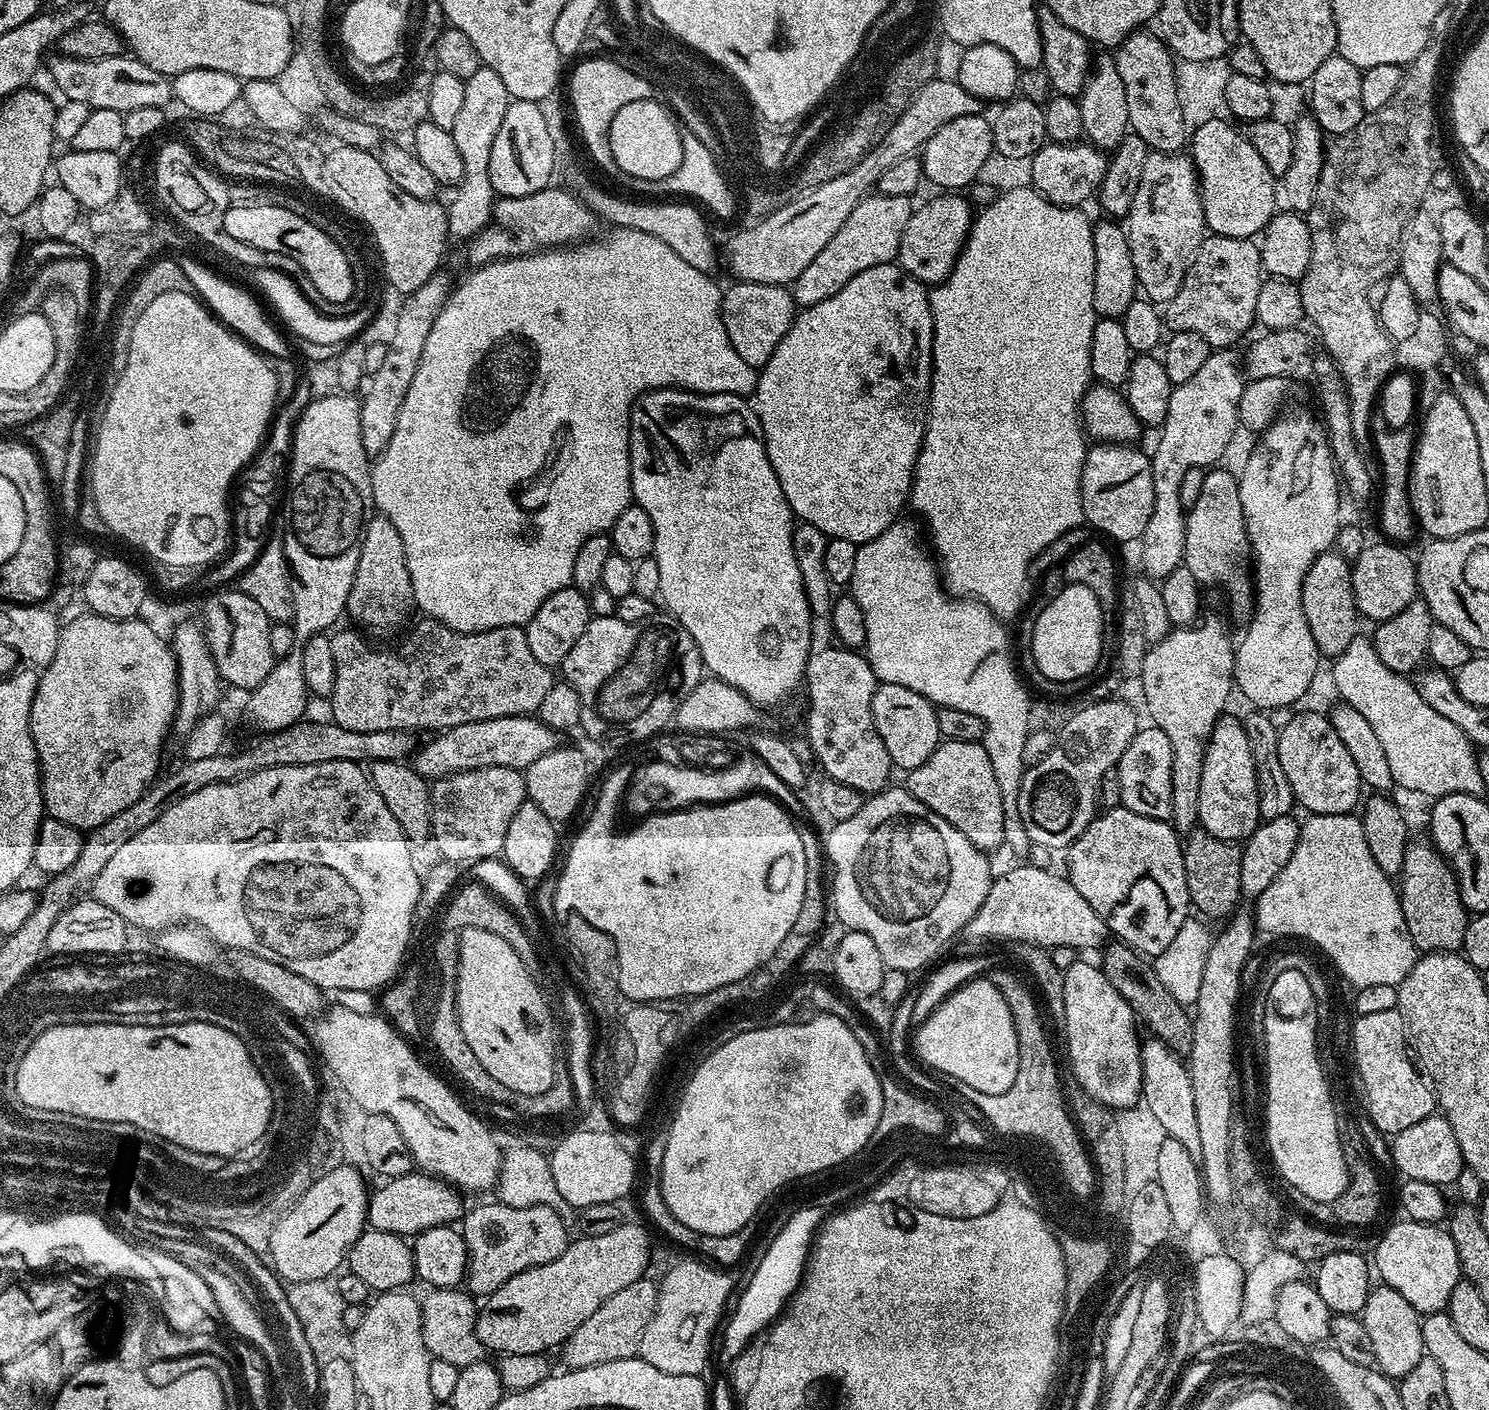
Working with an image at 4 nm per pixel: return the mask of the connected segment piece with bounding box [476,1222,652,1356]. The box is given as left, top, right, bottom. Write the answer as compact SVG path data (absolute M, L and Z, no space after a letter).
M625 1222L611 1234L598 1238L580 1236L554 1262L522 1270L510 1282L502 1282L494 1294L479 1305L476 1332L481 1349L495 1354L548 1354L564 1341L618 1290L638 1282L645 1275L652 1256L649 1229L643 1223Z

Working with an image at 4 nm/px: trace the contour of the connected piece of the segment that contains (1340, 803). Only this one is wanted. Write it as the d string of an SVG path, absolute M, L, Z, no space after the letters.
M1297 712L1280 728L1278 762L1286 782L1290 782L1293 801L1314 816L1349 814L1361 803L1362 783L1350 753L1338 738L1329 717L1322 713Z

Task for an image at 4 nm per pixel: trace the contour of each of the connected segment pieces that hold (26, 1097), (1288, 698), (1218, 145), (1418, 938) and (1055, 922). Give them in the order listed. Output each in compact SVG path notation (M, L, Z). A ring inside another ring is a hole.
M143 1022L144 1024L58 1024L53 1023L26 1050L17 1072L18 1098L26 1102L26 1106L38 1110L62 1111L63 1114L81 1116L86 1119L105 1120L106 1122L122 1122L130 1126L141 1127L151 1135L175 1146L177 1149L202 1151L203 1154L224 1155L234 1158L239 1152L247 1150L251 1144L260 1144L268 1131L268 1103L272 1101L271 1090L266 1086L266 1078L254 1066L252 1055L247 1046L230 1030L222 1026L206 1022L186 1022L180 1025L162 1025L159 1022Z
M1300 412L1297 416L1281 415L1273 420L1272 425L1259 437L1260 445L1248 456L1248 461L1244 464L1244 473L1239 473L1240 493L1242 494L1242 510L1244 511L1244 521L1248 531L1248 543L1251 555L1254 557L1254 611L1247 621L1248 629L1244 632L1244 637L1238 640L1235 645L1236 657L1234 658L1234 688L1237 693L1241 692L1246 699L1260 710L1273 710L1272 708L1291 709L1296 699L1300 698L1310 686L1314 674L1322 667L1322 657L1318 646L1314 642L1314 634L1310 634L1310 626L1306 622L1306 614L1302 614L1302 582L1306 578L1306 570L1322 553L1329 551L1335 545L1336 535L1342 523L1340 517L1340 492L1342 496L1342 480L1338 475L1335 460L1332 459L1332 445L1328 443L1328 433L1321 421L1316 420L1308 412Z
M1227 119L1211 120L1190 136L1190 159L1200 178L1204 222L1209 233L1226 238L1256 238L1278 211L1278 180L1250 146L1243 131Z
M1409 843L1398 877L1398 891L1402 918L1406 918L1406 930L1410 930L1417 953L1459 953L1463 949L1470 913L1462 902L1452 867L1431 843Z
M1020 864L1005 876L997 875L980 909L970 918L967 935L976 940L1014 940L1019 944L1036 944L1051 950L1058 946L1103 949L1109 943L1106 922L1094 914L1094 906L1074 890L1067 875L1039 868L1036 864Z

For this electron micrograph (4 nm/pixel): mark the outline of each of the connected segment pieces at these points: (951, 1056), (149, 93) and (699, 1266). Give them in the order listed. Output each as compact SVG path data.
M977 978L964 984L915 1029L915 1055L924 1059L934 1071L949 1076L949 1081L968 1080L968 1084L984 1088L986 1094L1008 1088L1012 1076L1016 1076L1018 1041L1012 1040L1012 1020L1008 1020L1010 1009L1004 1008L1005 1002L1003 996L992 992L992 982L988 978Z
M56 54L56 57L50 60L47 61L46 72L48 68L64 100L86 102L91 109L118 110L122 113L142 110L142 106L167 109L168 103L173 103L172 80L158 74L158 70L150 70L146 62L136 59L131 54L98 58L97 60L70 58L63 54Z
M703 1259L680 1260L659 1281L660 1297L656 1313L640 1343L639 1359L658 1366L666 1374L700 1376L708 1364L708 1355L713 1354L714 1345L708 1340L716 1316L720 1316L720 1304L728 1296L728 1283L734 1279L731 1271L713 1266Z

